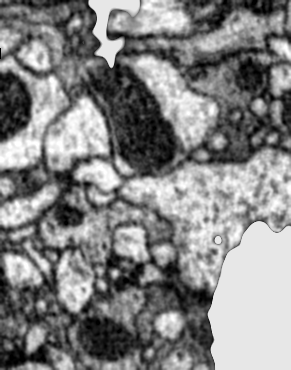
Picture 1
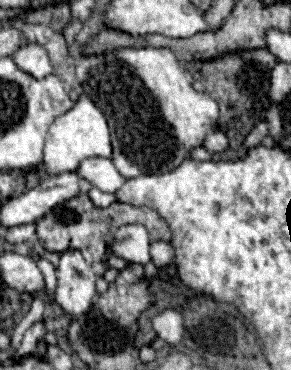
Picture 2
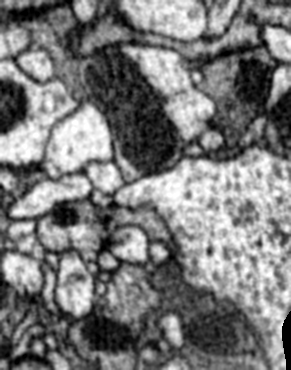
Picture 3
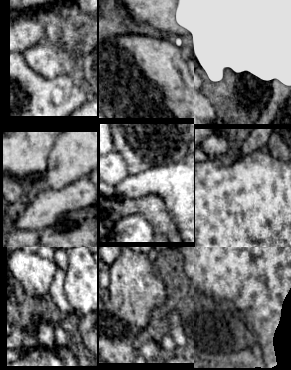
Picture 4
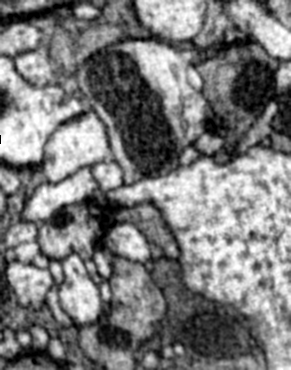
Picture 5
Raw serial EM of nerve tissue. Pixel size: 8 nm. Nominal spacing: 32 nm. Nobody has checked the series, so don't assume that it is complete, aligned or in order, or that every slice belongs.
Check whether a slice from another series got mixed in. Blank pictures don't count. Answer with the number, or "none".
none

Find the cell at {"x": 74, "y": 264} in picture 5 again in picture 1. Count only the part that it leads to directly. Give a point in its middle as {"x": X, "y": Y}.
{"x": 75, "y": 281}

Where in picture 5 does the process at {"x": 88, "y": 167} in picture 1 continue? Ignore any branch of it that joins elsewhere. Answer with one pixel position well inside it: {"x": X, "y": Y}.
{"x": 110, "y": 175}

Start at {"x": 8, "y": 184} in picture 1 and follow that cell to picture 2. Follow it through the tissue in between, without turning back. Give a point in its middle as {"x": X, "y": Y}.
{"x": 7, "y": 182}

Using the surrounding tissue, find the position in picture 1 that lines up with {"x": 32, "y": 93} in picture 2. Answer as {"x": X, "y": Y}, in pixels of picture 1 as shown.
{"x": 33, "y": 93}

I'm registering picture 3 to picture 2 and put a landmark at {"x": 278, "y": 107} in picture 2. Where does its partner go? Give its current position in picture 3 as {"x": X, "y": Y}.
{"x": 275, "y": 107}

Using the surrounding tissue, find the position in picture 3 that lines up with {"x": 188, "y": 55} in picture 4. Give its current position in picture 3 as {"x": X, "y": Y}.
{"x": 191, "y": 61}

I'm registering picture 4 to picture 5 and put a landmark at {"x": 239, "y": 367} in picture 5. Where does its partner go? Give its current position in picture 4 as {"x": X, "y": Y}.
{"x": 236, "y": 362}

